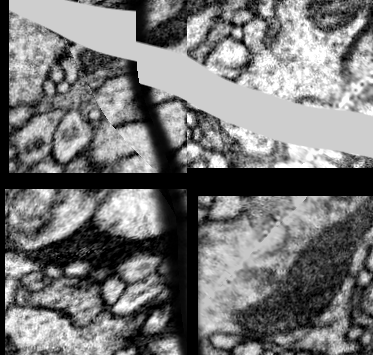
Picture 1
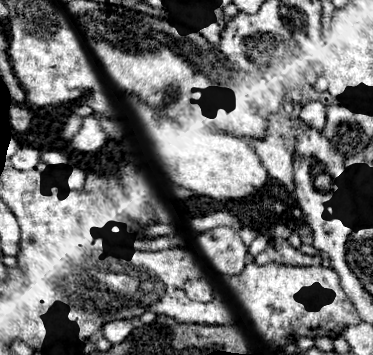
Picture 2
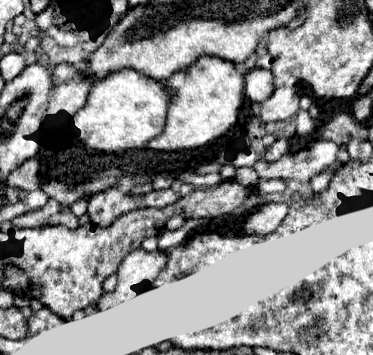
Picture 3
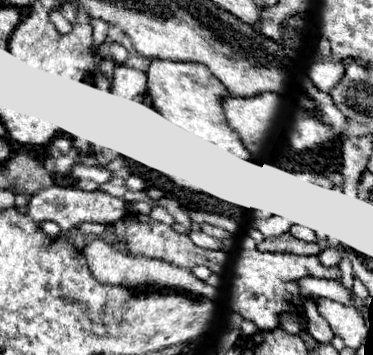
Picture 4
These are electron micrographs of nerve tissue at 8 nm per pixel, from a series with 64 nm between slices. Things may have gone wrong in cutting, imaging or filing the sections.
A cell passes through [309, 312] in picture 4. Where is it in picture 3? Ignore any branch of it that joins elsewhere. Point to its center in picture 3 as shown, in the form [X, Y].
[5, 298]

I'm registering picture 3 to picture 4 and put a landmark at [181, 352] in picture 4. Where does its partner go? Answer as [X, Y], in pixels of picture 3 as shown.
[224, 352]

